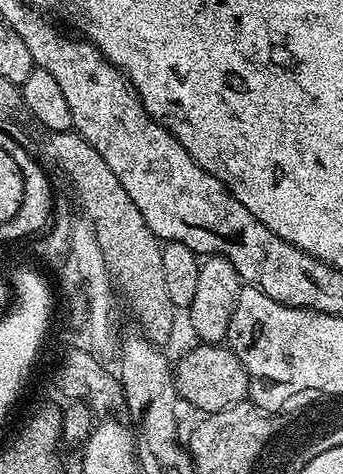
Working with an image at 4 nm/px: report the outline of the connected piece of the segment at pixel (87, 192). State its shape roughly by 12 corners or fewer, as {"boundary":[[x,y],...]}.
{"boundary":[[73,130],[49,139],[115,291],[150,343],[178,312],[161,241],[108,162]]}

